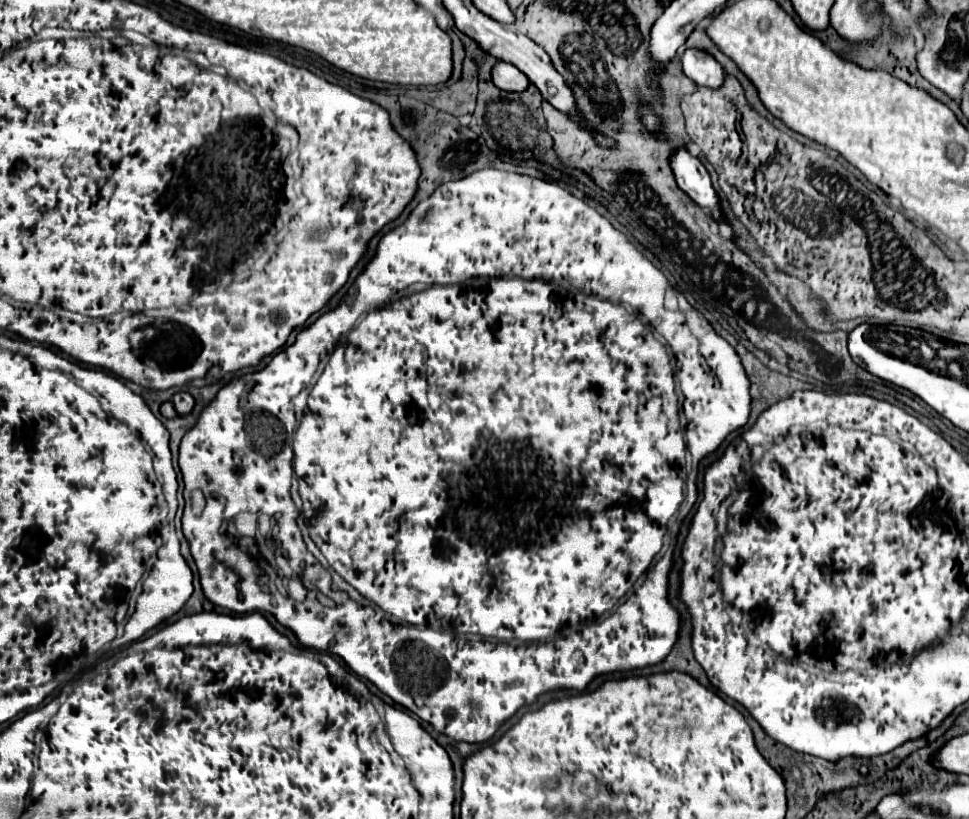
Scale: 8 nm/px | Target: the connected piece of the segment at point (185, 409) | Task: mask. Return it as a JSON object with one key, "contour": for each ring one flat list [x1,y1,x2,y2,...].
{"contour":[[180,391,180,393,176,393,172,397,172,403,174,403,178,415,188,415,192,411,192,407,194,407,194,397,190,393,186,393,186,391]]}

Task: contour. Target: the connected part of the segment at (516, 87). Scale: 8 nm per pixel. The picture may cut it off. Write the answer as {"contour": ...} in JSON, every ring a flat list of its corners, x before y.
{"contour":[[496,61,494,63,492,81,502,91,522,91,530,85,528,77,518,67,514,67,512,63,506,63,506,61]]}

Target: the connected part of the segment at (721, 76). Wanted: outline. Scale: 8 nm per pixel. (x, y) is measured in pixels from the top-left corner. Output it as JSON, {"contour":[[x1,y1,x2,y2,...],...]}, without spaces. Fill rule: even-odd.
{"contour":[[688,49,682,55,682,69,686,77,696,81,696,85,710,89,718,89,726,79,724,67,710,53,700,49]]}

